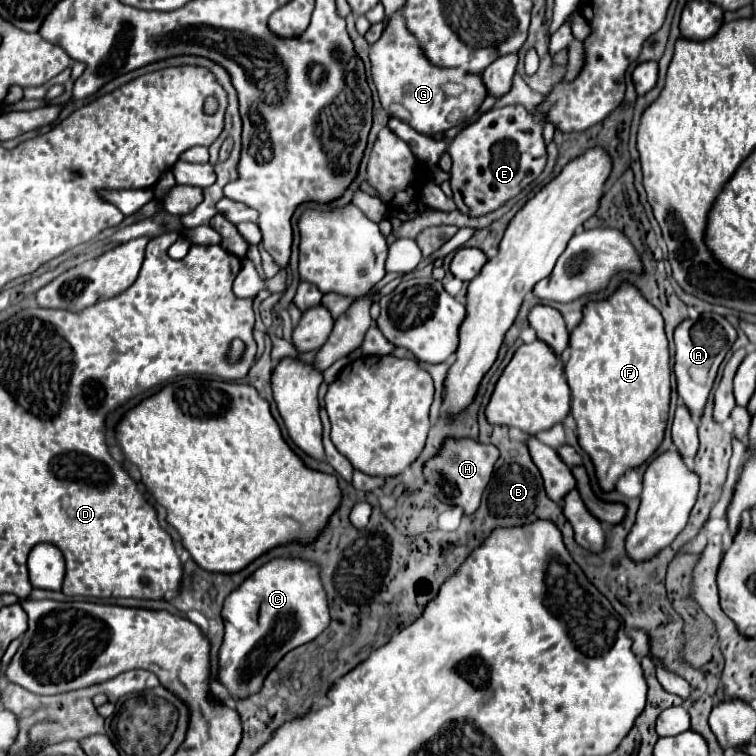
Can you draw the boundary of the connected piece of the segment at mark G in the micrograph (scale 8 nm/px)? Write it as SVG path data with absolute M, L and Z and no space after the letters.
M403 8L387 18L387 26L381 38L371 44L369 58L371 76L385 112L391 118L399 118L409 126L415 126L415 130L423 130L423 134L435 136L439 132L447 132L451 126L455 126L455 122L447 120L453 110L463 112L461 120L471 118L487 98L487 86L481 74L469 74L457 66L431 66L419 46L419 40L409 32L405 24Z

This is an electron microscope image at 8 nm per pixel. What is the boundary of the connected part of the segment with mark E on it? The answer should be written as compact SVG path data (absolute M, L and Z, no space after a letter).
M503 106L485 112L479 120L463 128L451 140L447 150L453 158L453 200L457 208L469 216L481 216L497 210L505 200L519 194L541 174L547 158L543 134L539 126L535 126L531 112L523 106Z

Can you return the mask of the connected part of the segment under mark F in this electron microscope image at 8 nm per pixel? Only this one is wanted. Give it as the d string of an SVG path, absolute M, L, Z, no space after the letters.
M621 282L617 286L617 290L605 298L605 300L593 300L593 302L587 302L583 306L583 318L581 322L571 330L569 334L569 350L571 350L571 356L569 356L569 362L565 364L565 376L567 376L567 382L569 382L569 388L571 388L571 414L577 422L577 432L579 432L579 444L581 448L591 456L593 464L595 464L595 470L597 470L597 478L599 478L599 484L603 490L613 490L619 476L629 470L629 468L637 468L641 466L655 450L657 446L661 444L663 440L663 432L665 432L665 426L667 426L667 416L669 416L669 394L671 394L671 366L669 366L669 344L667 344L667 338L665 338L665 330L663 330L663 316L659 314L659 310L649 304L645 300L645 296L641 294L641 290L637 290L635 284L631 282Z

